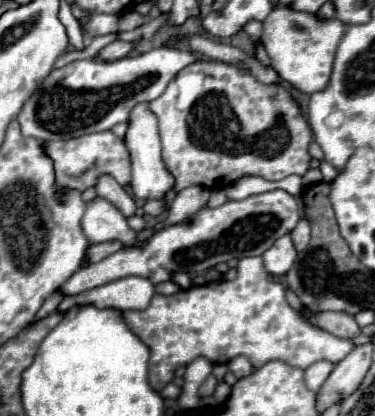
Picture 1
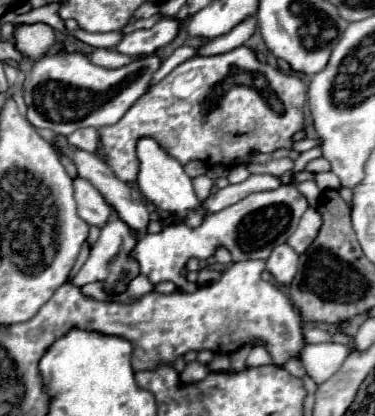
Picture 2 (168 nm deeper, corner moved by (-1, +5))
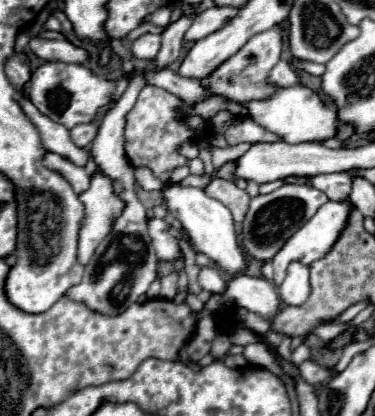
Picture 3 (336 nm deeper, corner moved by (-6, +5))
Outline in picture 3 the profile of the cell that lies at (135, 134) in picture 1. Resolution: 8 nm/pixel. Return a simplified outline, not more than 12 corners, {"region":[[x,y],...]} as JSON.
{"region":[[168,182],[168,212],[202,254],[246,268],[232,214],[200,188]]}

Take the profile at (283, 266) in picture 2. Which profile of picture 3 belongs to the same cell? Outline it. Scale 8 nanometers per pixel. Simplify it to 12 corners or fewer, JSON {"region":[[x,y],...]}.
{"region":[[290,262],[280,298],[288,306],[310,296],[308,266]]}

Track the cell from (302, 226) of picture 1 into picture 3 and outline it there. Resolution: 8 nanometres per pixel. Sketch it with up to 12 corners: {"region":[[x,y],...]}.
{"region":[[326,202],[272,258],[280,286],[292,260],[324,256],[352,202]]}

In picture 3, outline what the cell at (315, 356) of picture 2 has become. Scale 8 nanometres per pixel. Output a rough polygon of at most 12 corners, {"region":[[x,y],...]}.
{"region":[[300,344],[292,350],[292,362],[300,366],[310,360],[310,348]]}

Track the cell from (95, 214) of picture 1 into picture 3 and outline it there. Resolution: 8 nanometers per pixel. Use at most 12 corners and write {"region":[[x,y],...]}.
{"region":[[48,154],[44,162],[72,184],[76,194],[90,188],[90,176],[70,160]]}

